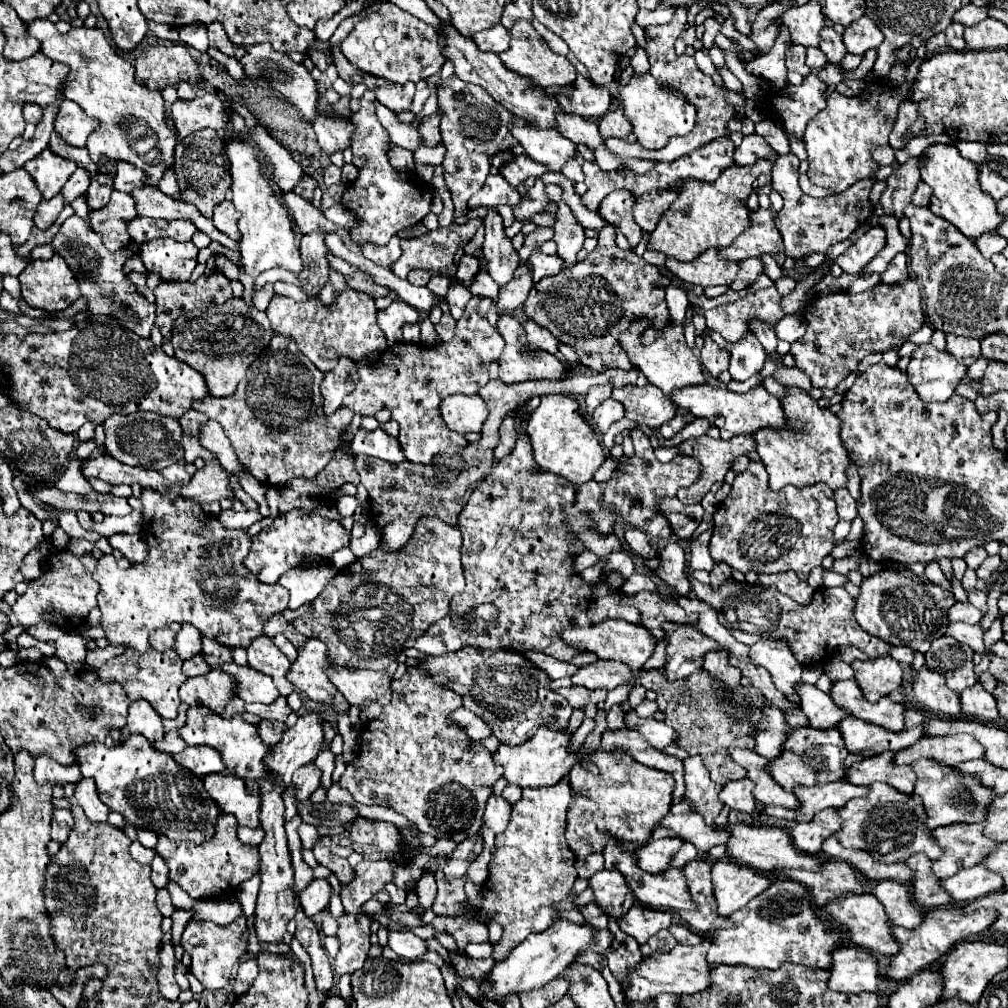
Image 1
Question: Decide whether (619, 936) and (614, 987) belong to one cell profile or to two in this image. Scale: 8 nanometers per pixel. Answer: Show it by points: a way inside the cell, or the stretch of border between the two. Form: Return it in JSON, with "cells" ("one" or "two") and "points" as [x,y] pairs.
{"cells":"two","points":[[605,955],[607,956],[608,967],[610,968],[610,971],[612,971],[612,975],[616,977],[618,983],[623,985]]}

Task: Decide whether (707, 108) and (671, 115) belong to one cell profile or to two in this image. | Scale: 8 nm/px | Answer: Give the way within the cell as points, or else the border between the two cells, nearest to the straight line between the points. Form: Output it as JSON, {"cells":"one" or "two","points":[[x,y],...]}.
{"cells":"two","points":[[652,150],[665,148],[672,137],[688,135],[694,129],[697,119],[696,108],[682,93],[677,92],[677,89],[660,85],[656,79]]}

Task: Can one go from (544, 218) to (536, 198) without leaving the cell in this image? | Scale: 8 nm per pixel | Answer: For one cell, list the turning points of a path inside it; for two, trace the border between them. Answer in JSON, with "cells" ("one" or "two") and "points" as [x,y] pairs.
{"cells":"two","points":[[530,219],[536,213],[539,213],[540,211],[544,211],[544,209],[547,209],[547,204],[550,201]]}

